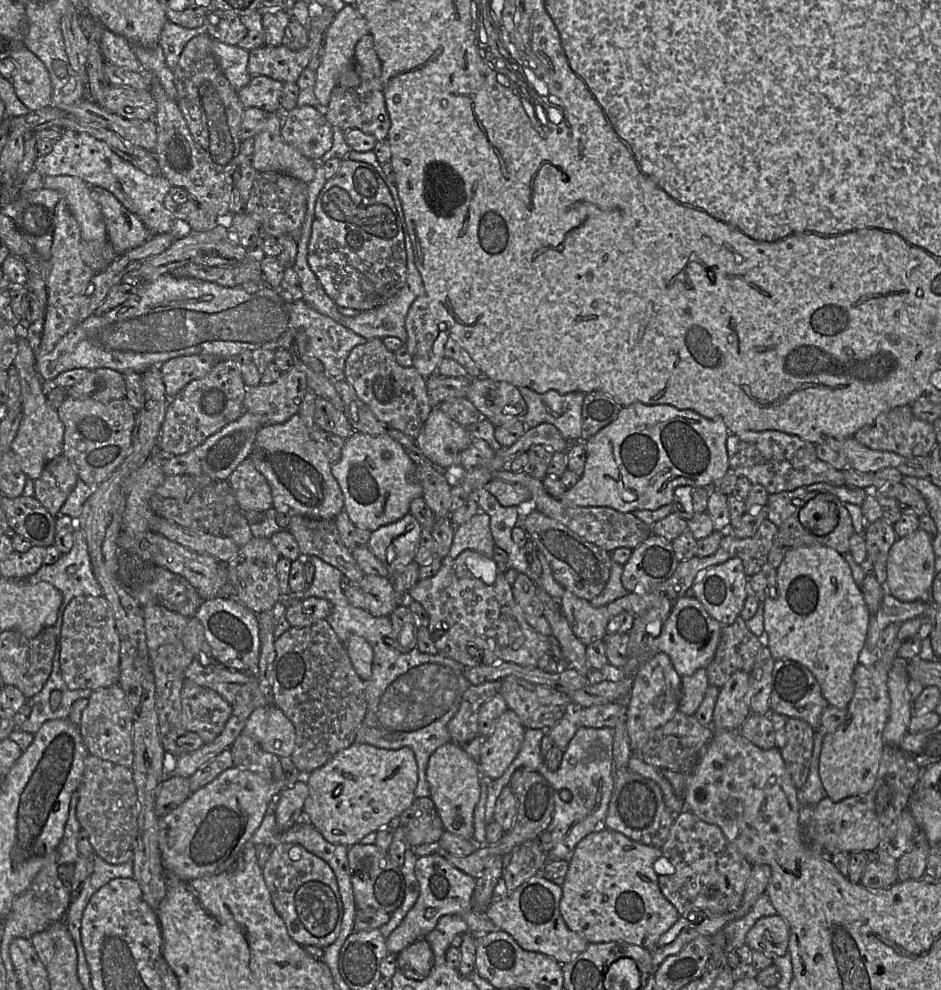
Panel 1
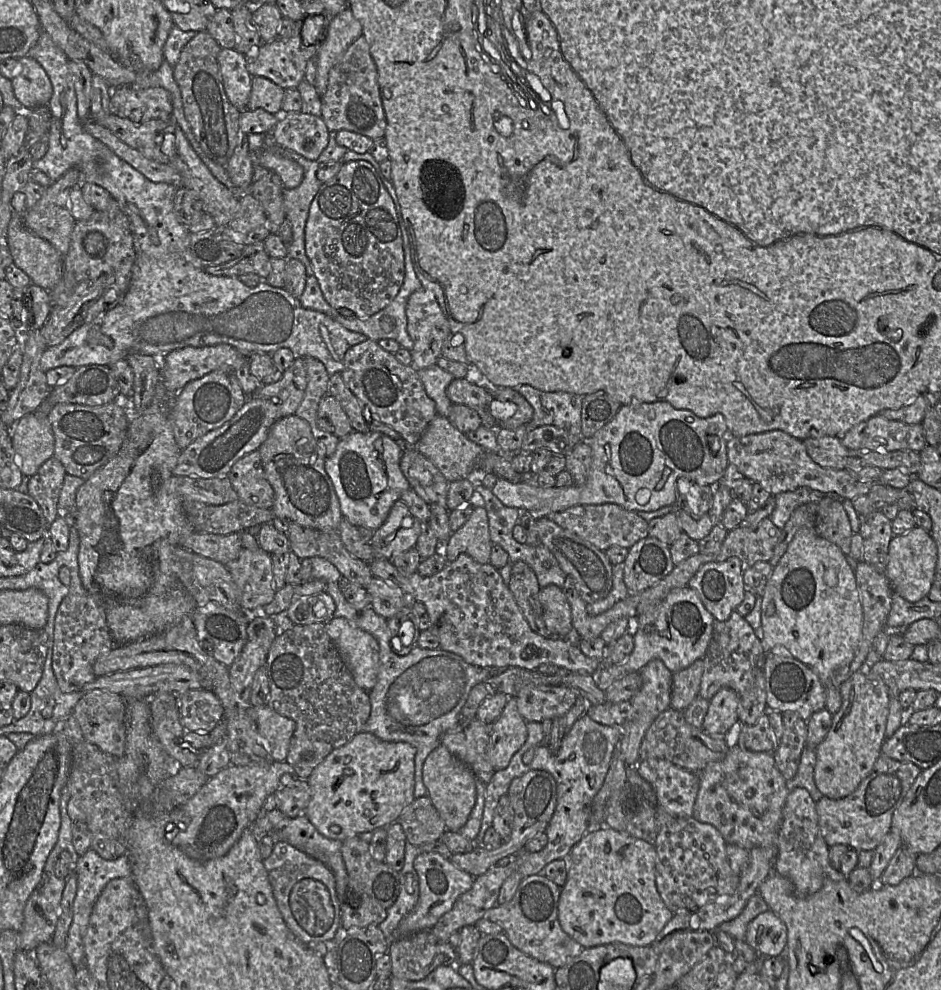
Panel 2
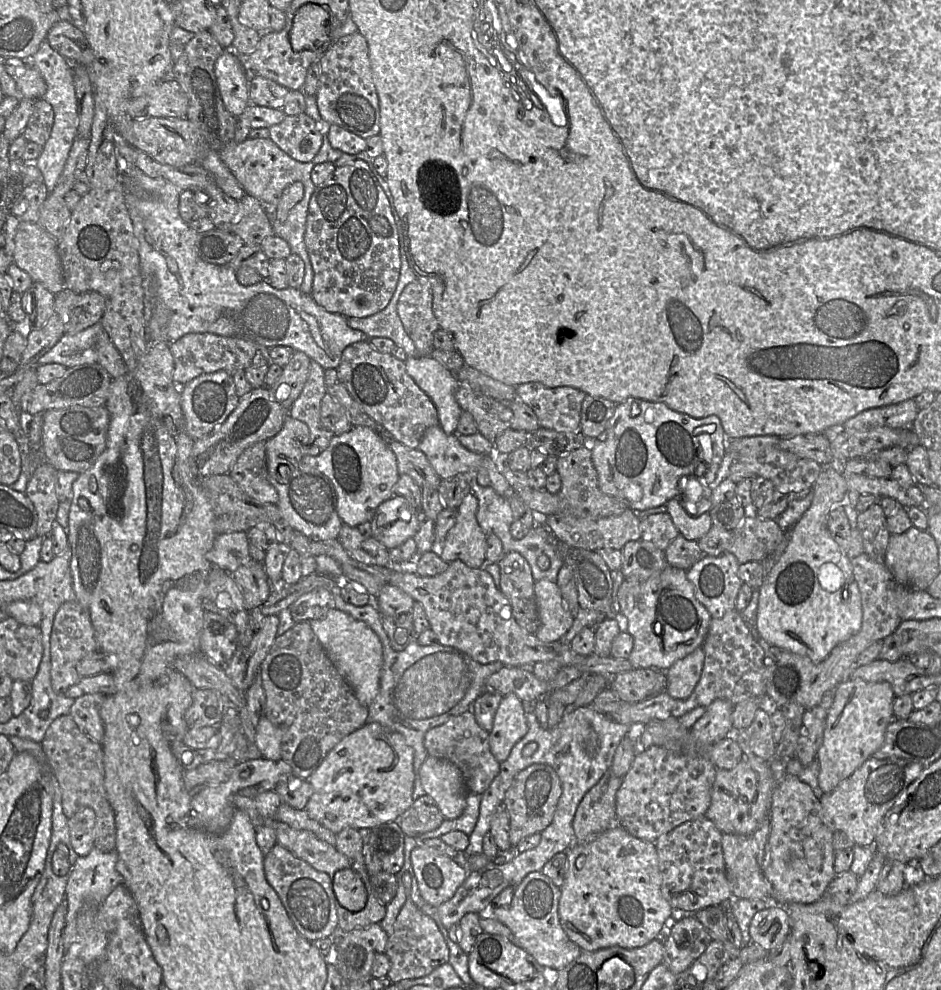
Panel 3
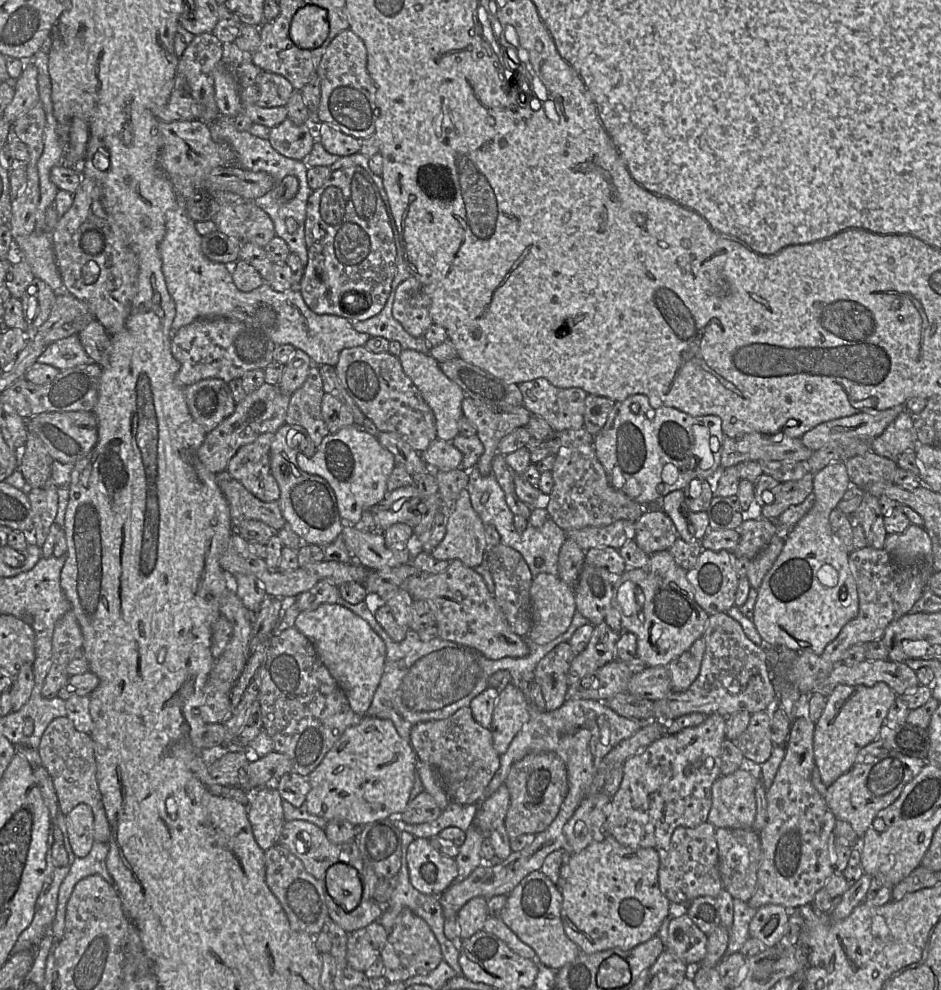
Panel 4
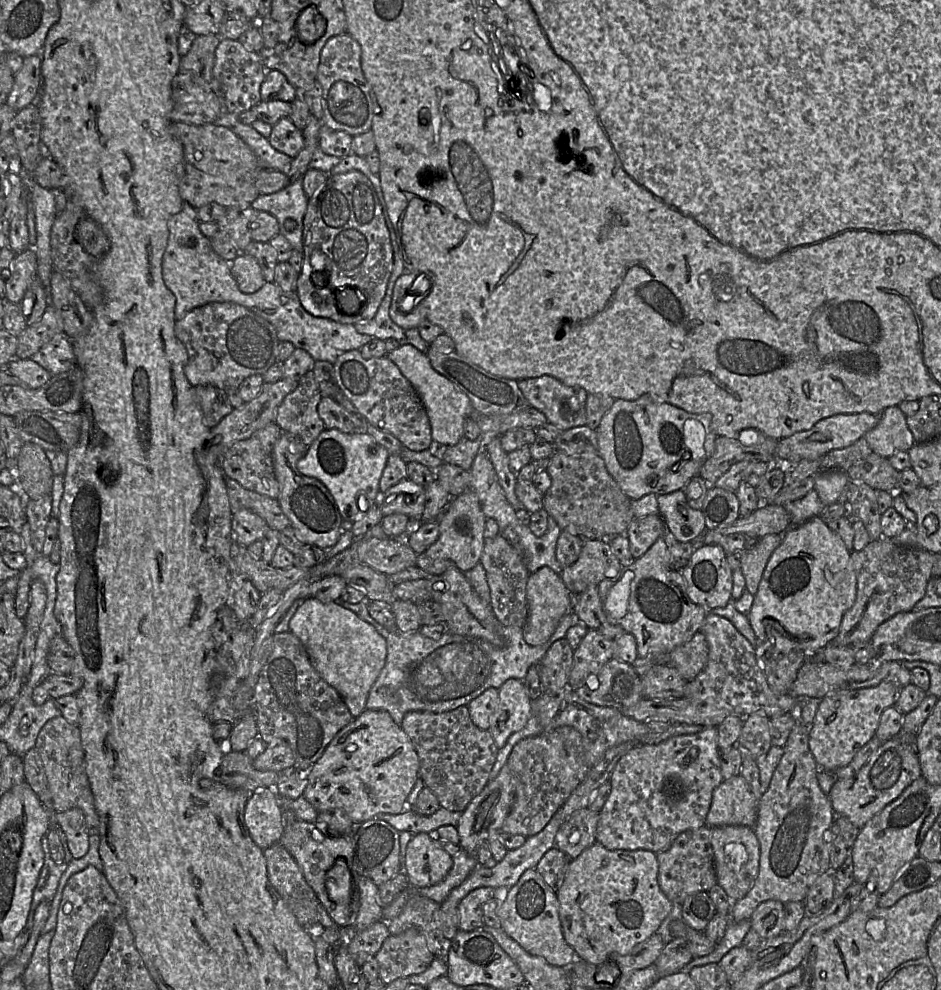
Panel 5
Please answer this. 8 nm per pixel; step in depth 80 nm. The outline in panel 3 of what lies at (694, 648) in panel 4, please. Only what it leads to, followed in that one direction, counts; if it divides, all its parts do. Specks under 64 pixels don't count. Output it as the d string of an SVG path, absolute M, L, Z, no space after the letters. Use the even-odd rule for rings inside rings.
M698 647L676 661L666 673L666 692L675 699L687 699L697 685L704 664L704 651Z

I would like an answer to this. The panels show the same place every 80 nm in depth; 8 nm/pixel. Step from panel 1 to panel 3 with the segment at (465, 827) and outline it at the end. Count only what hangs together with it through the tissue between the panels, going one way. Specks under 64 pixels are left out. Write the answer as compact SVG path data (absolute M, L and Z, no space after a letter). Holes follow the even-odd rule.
M428 756L421 764L419 777L425 794L435 801L444 819L456 819L463 813L467 790L456 765Z

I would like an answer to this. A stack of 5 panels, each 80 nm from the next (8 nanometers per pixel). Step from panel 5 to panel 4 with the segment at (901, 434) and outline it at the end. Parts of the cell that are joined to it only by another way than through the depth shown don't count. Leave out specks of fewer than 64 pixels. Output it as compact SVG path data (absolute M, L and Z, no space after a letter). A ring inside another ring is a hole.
M904 409L879 436L871 440L870 451L896 460L899 455L907 450L915 450L918 445L911 413Z

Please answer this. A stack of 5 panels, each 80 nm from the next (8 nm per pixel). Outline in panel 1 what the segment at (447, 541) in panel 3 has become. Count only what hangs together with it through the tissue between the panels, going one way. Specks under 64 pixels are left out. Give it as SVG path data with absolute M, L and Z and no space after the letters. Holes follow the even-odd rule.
M482 511L468 522L460 526L454 525L453 542L448 557L455 559L464 550L473 550L492 559L495 546L490 516Z

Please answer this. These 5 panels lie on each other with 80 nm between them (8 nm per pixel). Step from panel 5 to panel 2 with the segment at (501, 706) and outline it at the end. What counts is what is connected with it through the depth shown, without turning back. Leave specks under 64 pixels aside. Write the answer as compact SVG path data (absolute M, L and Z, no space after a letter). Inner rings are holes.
M515 697L507 703L494 723L486 748L488 760L495 771L506 768L513 755L527 739L527 722L518 711Z

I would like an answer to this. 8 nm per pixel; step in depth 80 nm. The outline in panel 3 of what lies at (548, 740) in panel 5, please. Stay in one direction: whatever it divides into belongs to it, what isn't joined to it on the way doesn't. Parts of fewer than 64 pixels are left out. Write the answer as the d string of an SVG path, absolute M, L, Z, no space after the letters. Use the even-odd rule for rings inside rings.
M531 764L514 777L503 800L503 806L509 815L512 848L525 837L541 833L551 823L561 794L559 776L549 765Z

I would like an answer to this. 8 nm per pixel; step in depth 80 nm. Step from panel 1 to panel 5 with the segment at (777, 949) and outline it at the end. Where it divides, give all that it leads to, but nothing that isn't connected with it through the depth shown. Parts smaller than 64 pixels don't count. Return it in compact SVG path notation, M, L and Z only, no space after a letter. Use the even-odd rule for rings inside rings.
M777 900L762 902L749 920L762 940L773 938L784 930L784 904Z

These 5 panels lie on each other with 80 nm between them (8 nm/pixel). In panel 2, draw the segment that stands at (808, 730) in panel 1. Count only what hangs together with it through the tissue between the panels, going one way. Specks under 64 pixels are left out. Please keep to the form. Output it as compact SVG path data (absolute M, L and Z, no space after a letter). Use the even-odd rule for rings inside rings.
M792 711L783 712L782 717L783 735L773 754L777 768L789 781L797 772L802 751L806 746L807 721Z

